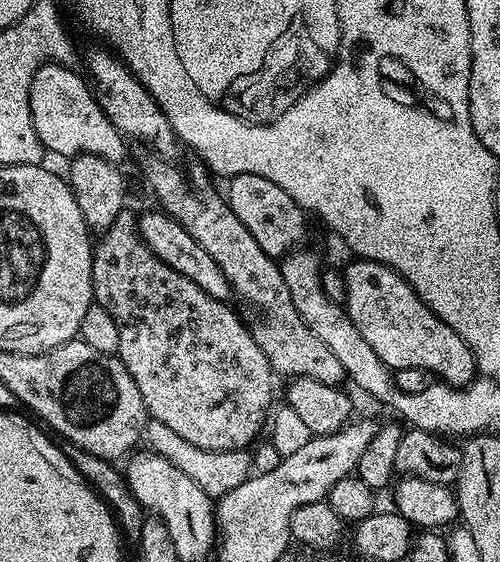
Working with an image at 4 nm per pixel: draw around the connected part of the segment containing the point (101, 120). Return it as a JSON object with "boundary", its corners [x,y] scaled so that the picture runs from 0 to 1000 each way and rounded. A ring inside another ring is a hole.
{"boundary":[[[100,112],[70,126],[70,141],[62,141],[58,164],[70,233],[100,274],[116,272],[128,283],[144,283],[160,272],[172,272],[242,290],[250,279],[252,246],[198,190],[180,146],[164,132],[162,137],[146,119],[130,112]]]}

